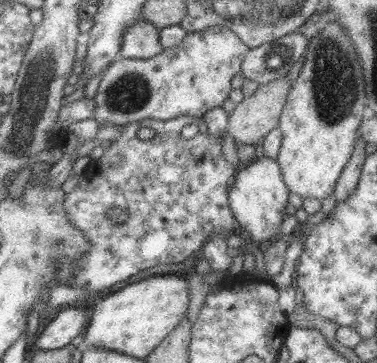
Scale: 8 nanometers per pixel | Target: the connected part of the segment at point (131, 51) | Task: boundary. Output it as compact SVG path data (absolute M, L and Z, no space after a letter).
M144 18L127 29L122 56L133 59L153 59L164 53L162 29Z

